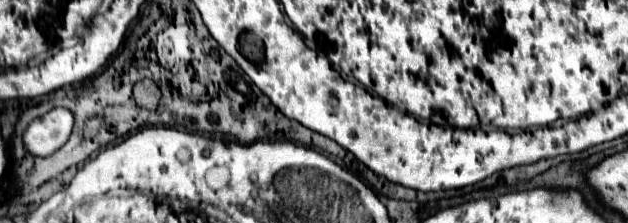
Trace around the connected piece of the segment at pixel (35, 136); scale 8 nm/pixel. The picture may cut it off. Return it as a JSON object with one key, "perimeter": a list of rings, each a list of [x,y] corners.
{"perimeter":[[[53,109],[35,119],[23,133],[25,151],[33,157],[49,157],[65,145],[73,129],[73,115],[67,109]]]}

